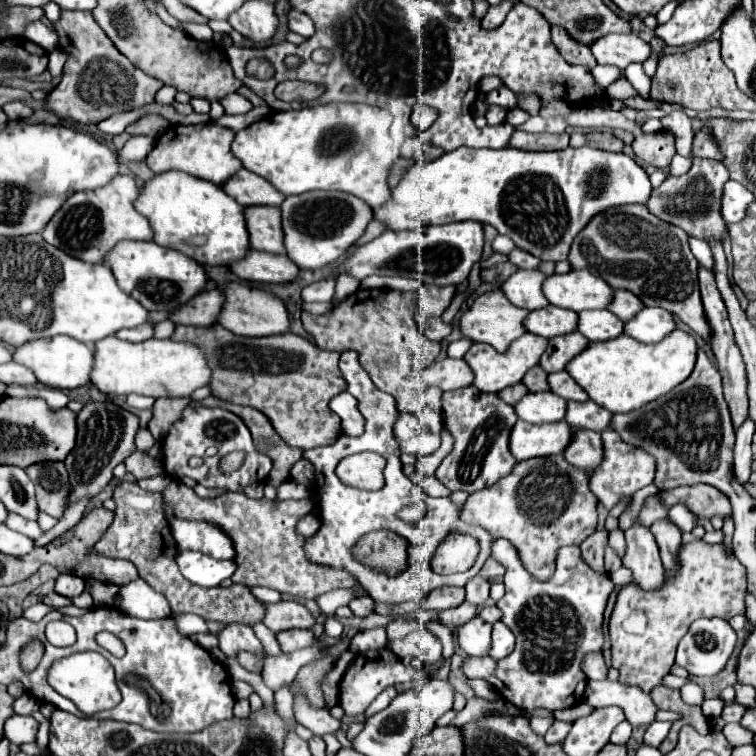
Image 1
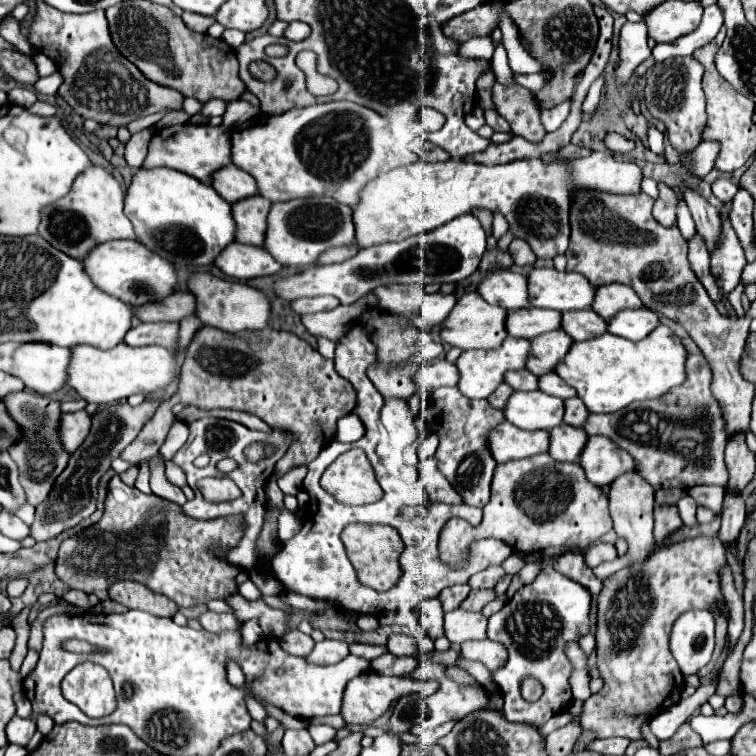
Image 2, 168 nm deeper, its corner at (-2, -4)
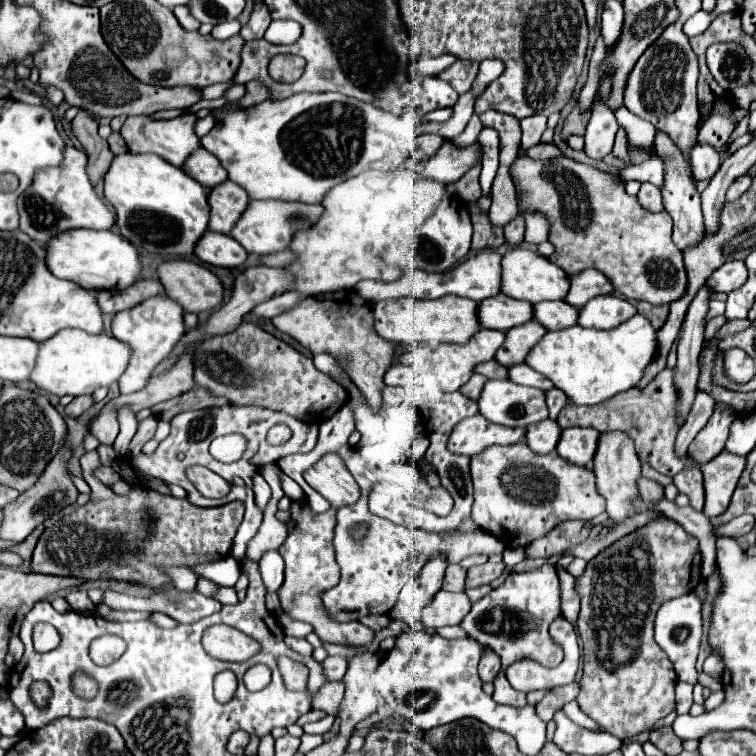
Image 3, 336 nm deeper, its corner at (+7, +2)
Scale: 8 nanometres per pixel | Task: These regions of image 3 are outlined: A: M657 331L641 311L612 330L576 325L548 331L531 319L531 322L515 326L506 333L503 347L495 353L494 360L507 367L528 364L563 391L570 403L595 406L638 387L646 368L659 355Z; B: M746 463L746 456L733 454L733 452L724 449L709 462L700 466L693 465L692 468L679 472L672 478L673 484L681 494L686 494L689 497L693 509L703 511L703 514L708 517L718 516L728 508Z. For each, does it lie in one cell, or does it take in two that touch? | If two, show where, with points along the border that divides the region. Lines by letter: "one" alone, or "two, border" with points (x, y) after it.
A: two, border (548, 331), (527, 353), (524, 362)
B: two, border (699, 466), (703, 478), (703, 510)

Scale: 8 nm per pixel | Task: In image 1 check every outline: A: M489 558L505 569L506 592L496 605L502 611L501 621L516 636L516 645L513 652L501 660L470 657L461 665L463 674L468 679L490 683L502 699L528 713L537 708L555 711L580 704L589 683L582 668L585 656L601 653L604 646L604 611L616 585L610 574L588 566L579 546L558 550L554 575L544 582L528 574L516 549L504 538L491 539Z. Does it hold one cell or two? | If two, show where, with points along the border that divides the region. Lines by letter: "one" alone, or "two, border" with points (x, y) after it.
A: one

